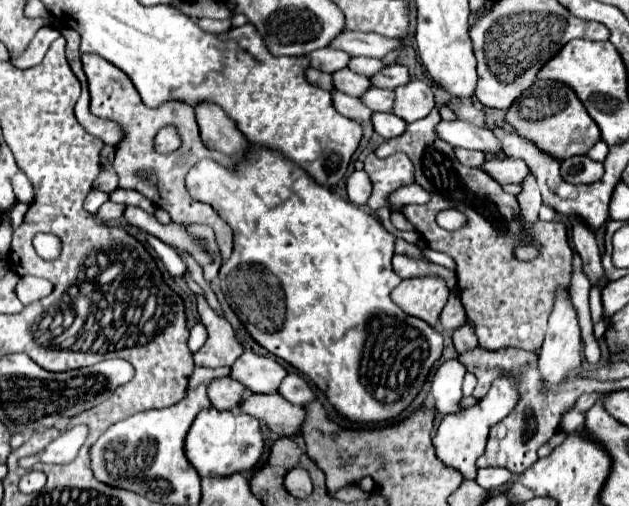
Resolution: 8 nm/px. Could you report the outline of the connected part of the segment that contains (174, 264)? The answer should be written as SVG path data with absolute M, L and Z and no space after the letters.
M151 235L147 237L147 241L149 241L151 247L157 251L157 255L161 257L163 265L167 267L167 271L169 271L171 275L175 275L175 277L183 277L183 275L189 273L185 261L181 259L181 255L179 255L175 249L171 249L169 245L165 245L163 241L159 241L157 237L151 237Z

